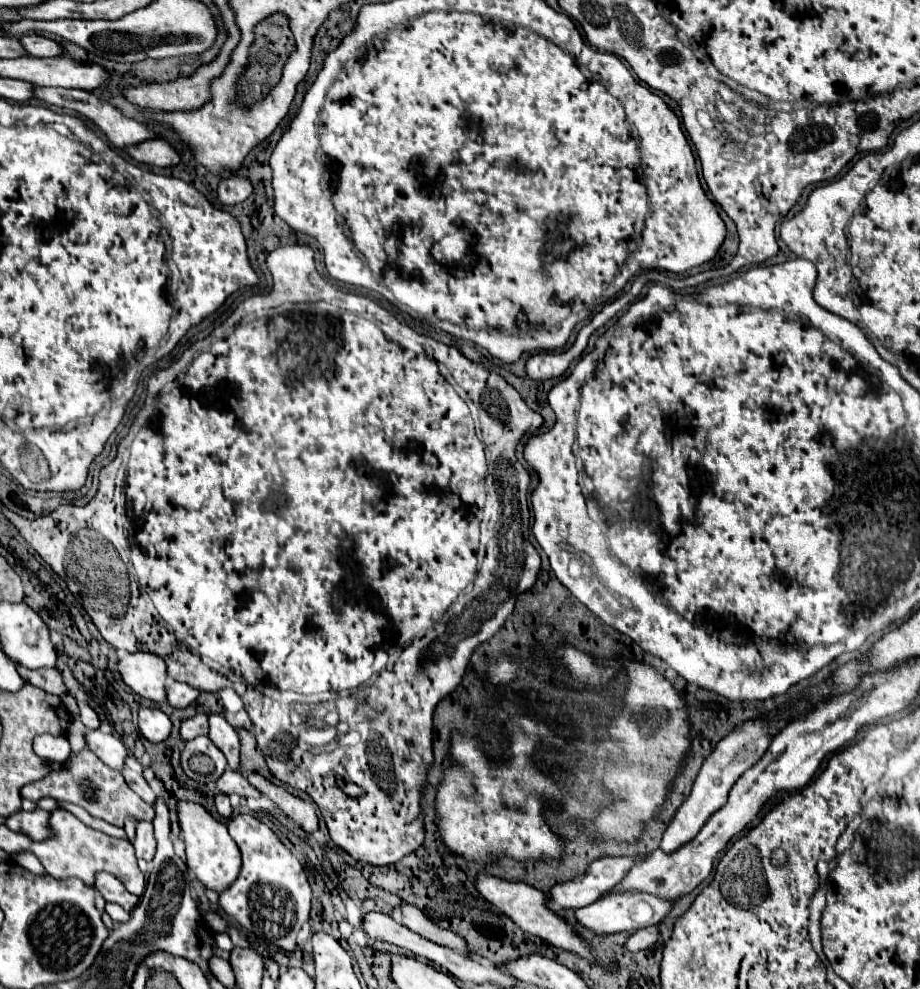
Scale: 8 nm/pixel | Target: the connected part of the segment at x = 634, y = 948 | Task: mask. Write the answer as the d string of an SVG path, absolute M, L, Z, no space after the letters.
M651 925L651 927L647 927L647 929L639 929L637 933L633 933L633 935L625 941L625 949L631 951L631 953L637 953L637 951L649 949L657 939L659 939L659 927L657 927L657 925Z

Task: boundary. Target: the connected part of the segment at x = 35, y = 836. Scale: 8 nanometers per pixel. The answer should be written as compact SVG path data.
M17 811L5 819L7 827L17 827L23 835L27 835L31 841L47 841L53 837L51 825L49 825L49 811Z

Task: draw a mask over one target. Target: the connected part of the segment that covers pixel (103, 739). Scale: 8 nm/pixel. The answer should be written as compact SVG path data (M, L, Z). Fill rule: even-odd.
M95 729L95 731L85 733L85 745L89 751L99 755L99 759L103 763L107 763L109 767L115 767L115 769L123 767L123 759L127 757L127 749L119 737L105 735L99 729Z

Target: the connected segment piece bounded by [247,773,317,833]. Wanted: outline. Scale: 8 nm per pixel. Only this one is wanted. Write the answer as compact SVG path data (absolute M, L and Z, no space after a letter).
M249 773L247 781L265 797L269 797L291 821L295 821L303 831L313 833L317 831L317 813L315 807L311 803L305 803L297 797L293 797L291 793L287 793L283 787L273 785L271 781L267 781L263 775L259 773Z

